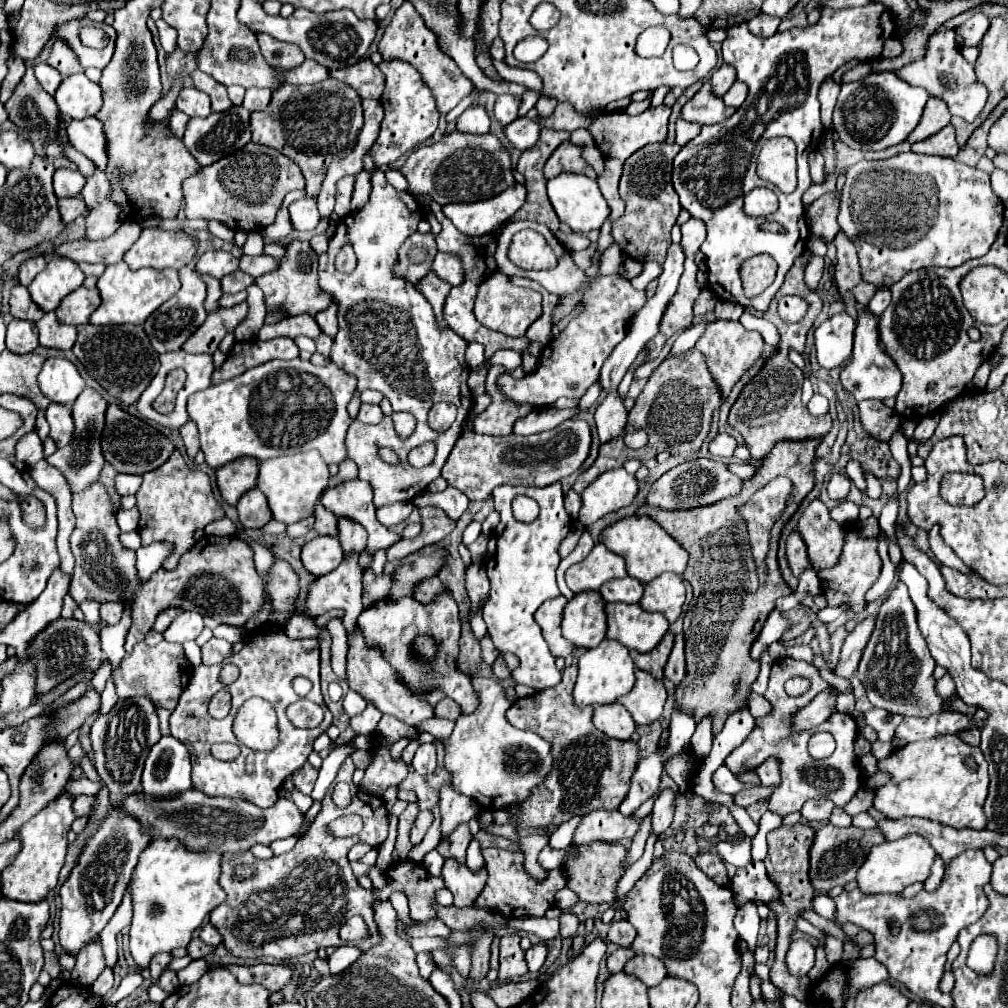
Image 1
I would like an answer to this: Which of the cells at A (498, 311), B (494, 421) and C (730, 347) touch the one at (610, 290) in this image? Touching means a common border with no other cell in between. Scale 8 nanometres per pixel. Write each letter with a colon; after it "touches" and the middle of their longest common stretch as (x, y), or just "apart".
A: touches (503, 273)
B: touches (509, 396)
C: apart

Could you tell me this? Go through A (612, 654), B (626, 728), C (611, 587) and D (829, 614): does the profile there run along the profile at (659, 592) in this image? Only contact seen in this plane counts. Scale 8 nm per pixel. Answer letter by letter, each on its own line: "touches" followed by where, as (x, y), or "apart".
A: apart
B: apart
C: touches (642, 593)
D: apart

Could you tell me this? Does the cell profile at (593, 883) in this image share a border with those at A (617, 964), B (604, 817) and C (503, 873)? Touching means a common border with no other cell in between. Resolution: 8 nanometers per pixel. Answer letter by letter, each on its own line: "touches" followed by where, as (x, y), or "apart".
A: apart
B: touches (598, 841)
C: touches (566, 877)

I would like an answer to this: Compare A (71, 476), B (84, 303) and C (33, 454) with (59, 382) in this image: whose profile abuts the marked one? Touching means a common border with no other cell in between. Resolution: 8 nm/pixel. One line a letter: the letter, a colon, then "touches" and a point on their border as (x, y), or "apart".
A: touches (78, 395)
B: apart
C: apart

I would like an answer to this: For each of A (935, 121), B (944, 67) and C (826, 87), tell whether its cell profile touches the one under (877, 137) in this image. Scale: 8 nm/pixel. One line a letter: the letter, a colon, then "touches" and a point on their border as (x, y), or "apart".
A: touches (919, 118)
B: touches (911, 84)
C: touches (835, 104)

